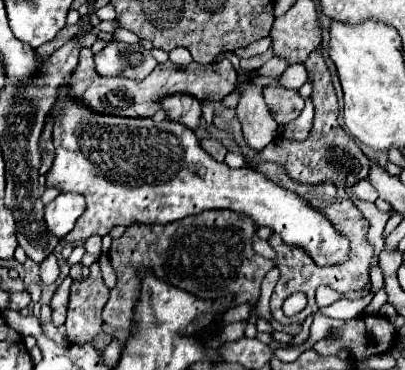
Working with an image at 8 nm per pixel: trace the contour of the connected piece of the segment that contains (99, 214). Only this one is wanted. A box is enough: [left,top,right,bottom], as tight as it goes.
[47,87,347,265]

